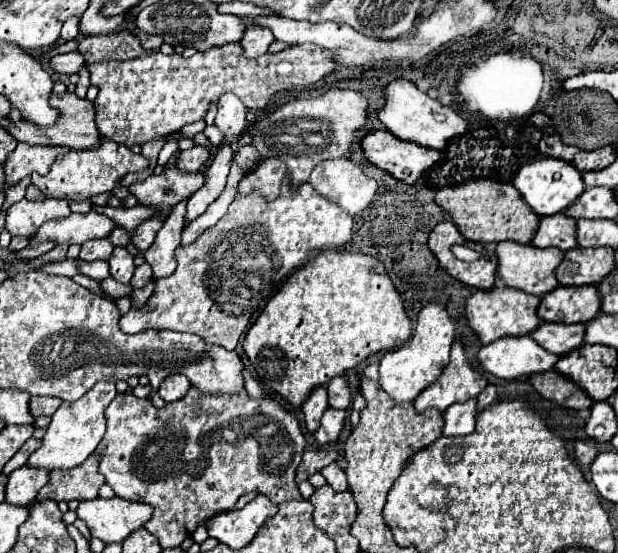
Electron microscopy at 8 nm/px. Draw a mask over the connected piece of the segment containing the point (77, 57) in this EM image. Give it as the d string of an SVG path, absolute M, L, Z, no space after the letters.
M79 52L53 56L51 58L51 68L59 74L77 74L83 68L83 56Z

